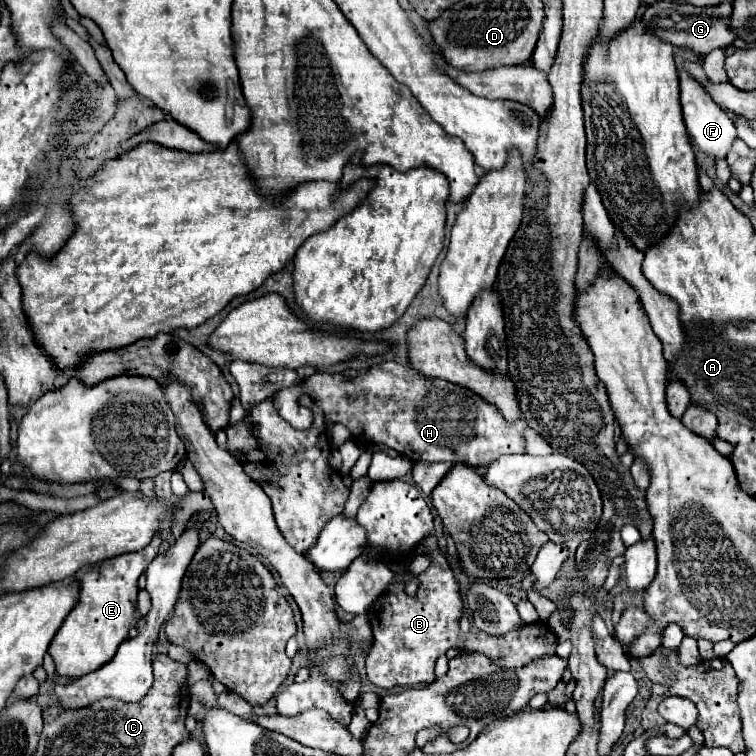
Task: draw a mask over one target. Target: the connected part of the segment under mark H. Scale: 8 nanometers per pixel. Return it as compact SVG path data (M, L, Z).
M391 360L373 364L369 370L357 374L355 378L345 378L343 374L317 372L297 386L279 390L273 398L273 406L279 412L279 416L294 428L307 430L313 423L313 413L299 404L301 394L309 394L313 402L321 406L323 414L329 418L331 424L343 424L351 434L355 434L353 440L359 446L369 448L373 444L387 444L389 448L397 450L405 458L411 458L413 462L463 462L469 466L485 466L501 454L525 454L527 422L523 418L519 418L517 422L505 422L501 412L473 390L441 378L423 376L411 366L397 364Z

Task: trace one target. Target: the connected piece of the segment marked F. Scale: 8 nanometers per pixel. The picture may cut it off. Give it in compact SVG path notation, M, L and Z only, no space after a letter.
M679 72L679 80L681 80L681 106L683 106L683 122L687 128L687 134L691 138L691 144L695 148L699 148L701 152L705 152L707 156L719 160L725 158L727 152L731 150L733 142L737 140L737 132L735 132L735 124L733 120L705 94L705 90L699 86L699 82L695 82L695 78L691 78L687 72Z

